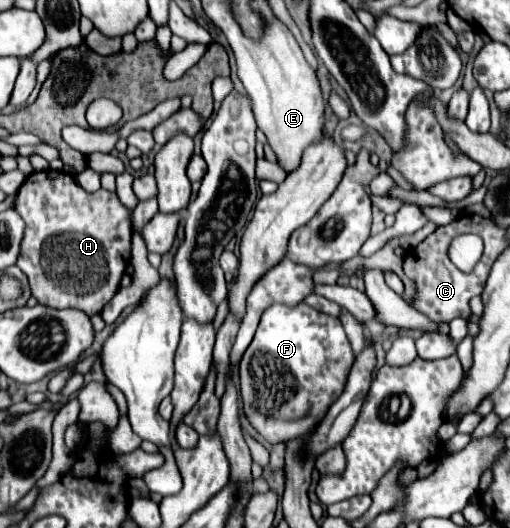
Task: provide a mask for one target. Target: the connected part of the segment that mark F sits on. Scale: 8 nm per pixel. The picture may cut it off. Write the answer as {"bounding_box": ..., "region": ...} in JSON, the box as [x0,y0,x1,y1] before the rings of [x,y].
{"bounding_box":[240,303,354,443],"region":[[[276,303],[268,307],[260,319],[250,347],[240,361],[240,393],[248,421],[270,443],[288,441],[306,433],[308,429],[314,429],[326,415],[328,407],[340,397],[350,373],[352,359],[354,353],[336,317],[320,313],[306,303],[298,303],[294,307]]]}

